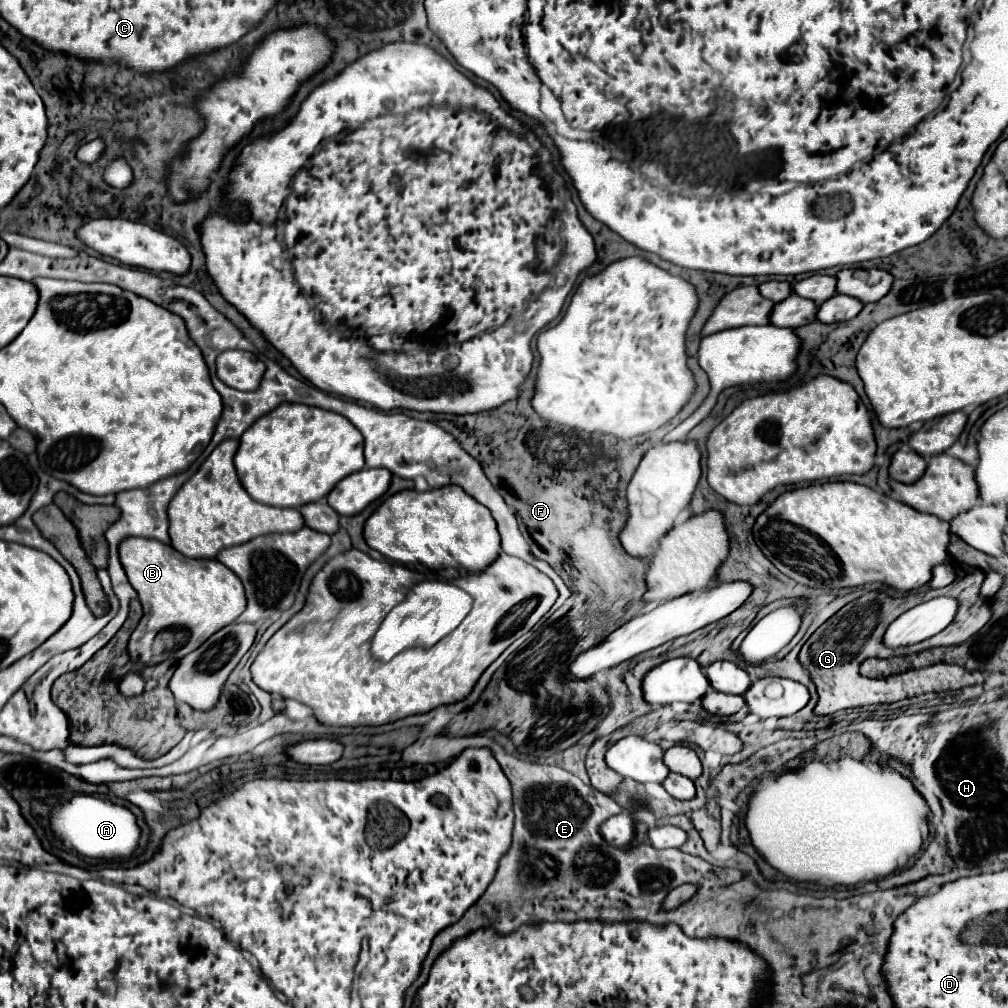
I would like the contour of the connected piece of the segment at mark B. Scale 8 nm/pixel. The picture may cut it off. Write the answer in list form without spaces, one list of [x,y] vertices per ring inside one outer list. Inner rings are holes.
[[[136,536],[126,538],[118,546],[118,552],[124,572],[144,608],[144,616],[128,642],[134,662],[152,666],[168,658],[180,660],[208,636],[234,622],[246,608],[242,582],[218,560],[186,558],[160,540]]]

